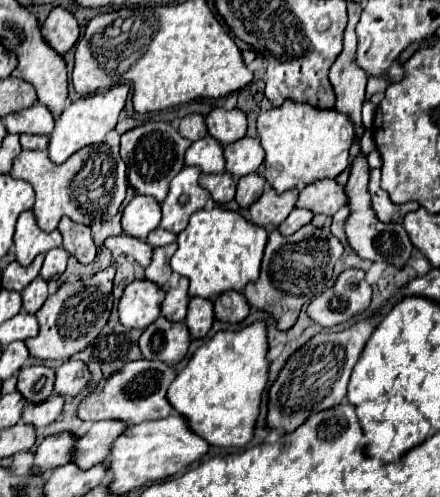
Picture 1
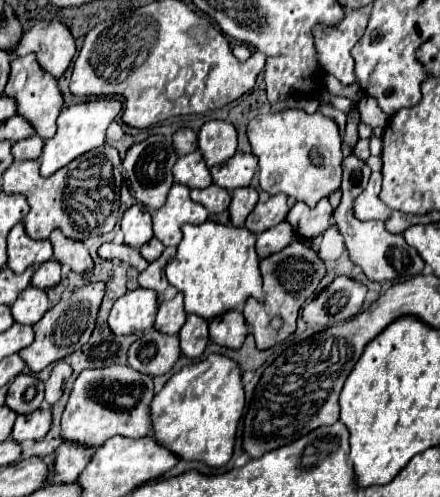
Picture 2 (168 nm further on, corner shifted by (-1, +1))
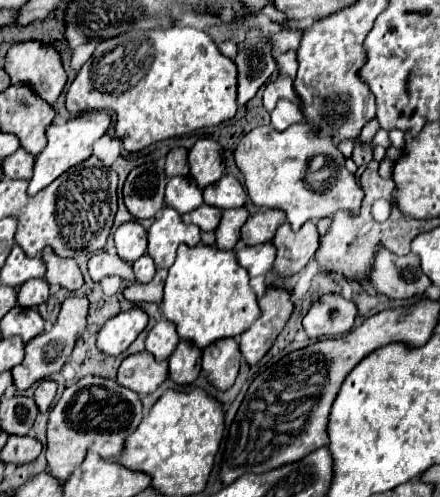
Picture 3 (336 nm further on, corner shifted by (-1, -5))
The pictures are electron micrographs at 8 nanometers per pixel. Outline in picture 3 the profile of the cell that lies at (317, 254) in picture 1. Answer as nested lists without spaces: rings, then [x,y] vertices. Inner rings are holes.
[[[268,290],[258,302],[262,314],[260,318],[240,336],[238,346],[242,358],[248,366],[258,364],[258,360],[270,350],[282,328],[286,326],[294,306],[290,302],[290,294],[282,290]]]

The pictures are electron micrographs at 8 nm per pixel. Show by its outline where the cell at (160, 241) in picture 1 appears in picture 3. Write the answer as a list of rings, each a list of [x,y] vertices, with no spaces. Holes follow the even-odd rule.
[[[146,254],[146,256],[142,256],[140,260],[136,260],[136,262],[132,264],[132,268],[134,268],[136,282],[140,282],[140,284],[150,282],[150,280],[152,280],[152,276],[154,276],[154,272],[156,272],[154,262],[152,262],[152,258],[150,258],[148,254]]]

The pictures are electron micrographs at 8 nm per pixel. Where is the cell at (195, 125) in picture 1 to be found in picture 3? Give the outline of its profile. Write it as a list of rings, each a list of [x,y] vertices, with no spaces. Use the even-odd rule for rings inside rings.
[[[174,148],[166,156],[166,178],[188,176],[188,150]]]

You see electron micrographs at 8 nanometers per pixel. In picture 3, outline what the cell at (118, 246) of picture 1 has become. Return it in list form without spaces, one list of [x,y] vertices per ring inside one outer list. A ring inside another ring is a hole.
[[[100,250],[98,254],[94,254],[88,260],[88,274],[92,278],[92,282],[100,282],[106,276],[118,276],[122,280],[134,282],[134,274],[132,274],[132,264],[124,262],[118,254],[110,254]]]

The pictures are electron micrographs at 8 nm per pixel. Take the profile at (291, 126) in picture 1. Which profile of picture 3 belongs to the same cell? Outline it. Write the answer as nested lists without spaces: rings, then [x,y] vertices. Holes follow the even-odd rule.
[[[306,122],[292,124],[284,132],[278,132],[272,126],[260,126],[260,128],[254,128],[252,132],[248,132],[236,146],[234,160],[236,160],[238,170],[244,176],[244,188],[248,192],[250,200],[256,206],[286,212],[286,220],[294,228],[294,232],[304,222],[330,218],[338,210],[358,214],[364,192],[356,184],[355,175],[350,174],[343,165],[343,157],[339,161],[340,169],[334,182],[322,194],[311,190],[304,182],[306,164],[310,162],[310,156],[316,156],[327,144],[332,144],[330,138],[320,138],[316,128],[310,128],[310,124],[306,124]]]

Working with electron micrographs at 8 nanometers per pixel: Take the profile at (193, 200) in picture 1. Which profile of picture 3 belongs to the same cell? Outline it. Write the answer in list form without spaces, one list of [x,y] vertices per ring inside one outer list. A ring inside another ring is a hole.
[[[164,208],[160,218],[148,230],[148,254],[152,256],[156,268],[170,268],[176,258],[176,248],[180,244],[198,244],[200,230],[194,224],[184,224],[174,208]]]

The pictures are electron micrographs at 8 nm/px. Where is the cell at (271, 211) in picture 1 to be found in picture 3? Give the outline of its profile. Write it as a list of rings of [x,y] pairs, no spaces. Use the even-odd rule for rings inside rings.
[[[260,210],[250,216],[242,226],[242,242],[246,246],[256,246],[270,242],[276,228],[284,222],[284,212],[280,210]]]

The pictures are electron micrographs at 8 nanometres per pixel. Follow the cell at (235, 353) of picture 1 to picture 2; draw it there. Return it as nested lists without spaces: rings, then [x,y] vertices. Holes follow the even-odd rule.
[[[210,354],[206,360],[176,372],[152,400],[154,438],[182,460],[202,460],[212,468],[220,468],[234,454],[236,430],[244,414],[244,404],[246,394],[240,364],[230,356]]]

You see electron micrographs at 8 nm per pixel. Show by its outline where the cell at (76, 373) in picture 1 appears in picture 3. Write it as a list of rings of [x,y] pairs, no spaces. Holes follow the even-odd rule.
[[[42,380],[40,386],[38,386],[36,392],[34,392],[34,402],[38,404],[38,410],[40,410],[40,412],[48,412],[54,396],[56,396],[56,382],[52,382],[52,380]]]

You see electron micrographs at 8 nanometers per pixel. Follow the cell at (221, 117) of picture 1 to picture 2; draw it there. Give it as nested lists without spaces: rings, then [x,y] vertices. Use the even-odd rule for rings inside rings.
[[[210,120],[198,132],[198,148],[204,154],[208,166],[226,162],[236,154],[238,134],[232,122],[228,120]]]

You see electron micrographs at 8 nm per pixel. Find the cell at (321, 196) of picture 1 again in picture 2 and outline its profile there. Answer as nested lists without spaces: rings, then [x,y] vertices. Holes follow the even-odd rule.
[[[322,198],[314,208],[306,206],[304,202],[294,202],[288,212],[288,222],[298,230],[302,238],[314,238],[332,224],[332,204],[328,198]]]

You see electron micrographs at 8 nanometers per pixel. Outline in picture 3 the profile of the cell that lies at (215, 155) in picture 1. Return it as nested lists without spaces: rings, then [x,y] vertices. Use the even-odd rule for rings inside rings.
[[[176,176],[166,184],[166,196],[164,196],[164,204],[174,208],[180,214],[192,212],[194,208],[202,206],[202,192],[200,188],[190,180],[190,178],[182,178]]]

